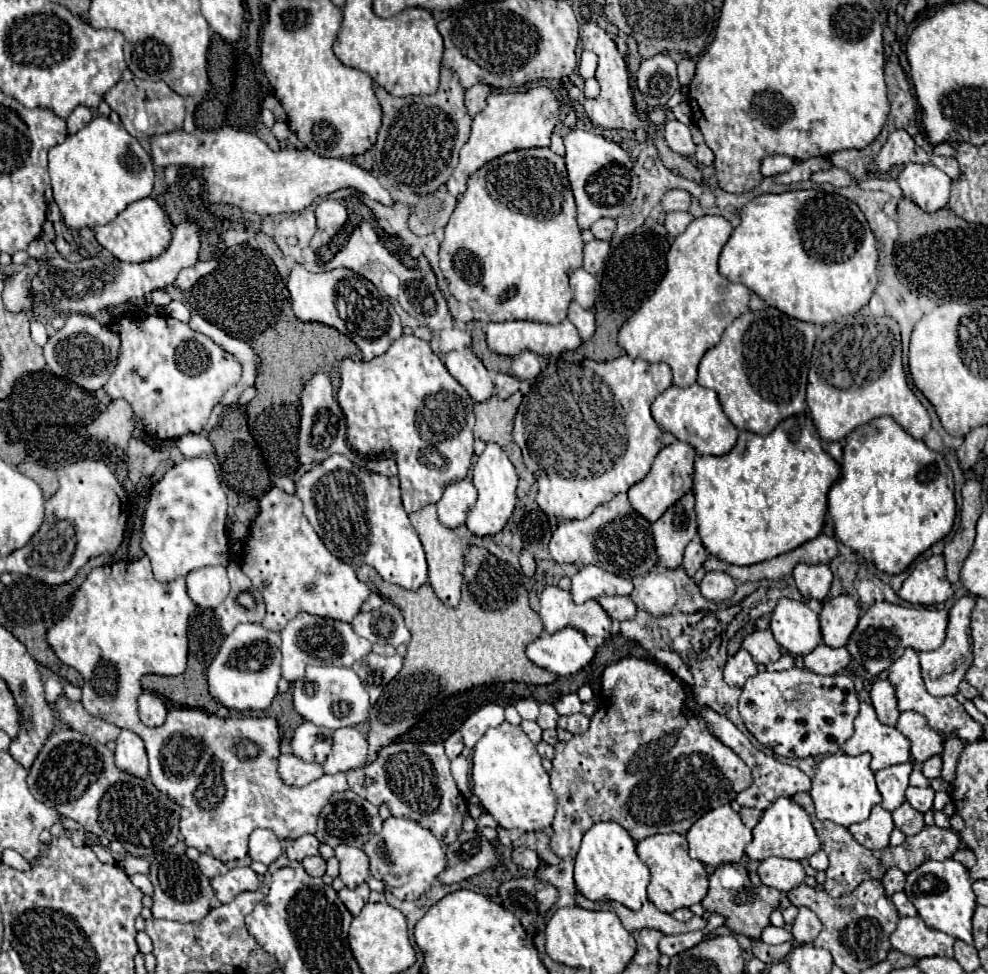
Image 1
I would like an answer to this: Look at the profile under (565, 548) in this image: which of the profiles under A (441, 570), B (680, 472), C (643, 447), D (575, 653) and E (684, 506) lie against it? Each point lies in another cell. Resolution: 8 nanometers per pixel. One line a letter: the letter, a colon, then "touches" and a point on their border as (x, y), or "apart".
A: apart
B: touches (637, 510)
C: touches (593, 509)
D: apart
E: touches (654, 543)

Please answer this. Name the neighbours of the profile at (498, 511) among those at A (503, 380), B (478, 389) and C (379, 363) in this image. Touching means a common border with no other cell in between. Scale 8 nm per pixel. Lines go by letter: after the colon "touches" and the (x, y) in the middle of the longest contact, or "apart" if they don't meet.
A: apart
B: apart
C: touches (471, 465)

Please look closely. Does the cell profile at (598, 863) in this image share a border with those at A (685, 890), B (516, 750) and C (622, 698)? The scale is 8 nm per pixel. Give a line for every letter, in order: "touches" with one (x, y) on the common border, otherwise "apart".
A: touches (645, 866)
B: apart
C: touches (605, 820)

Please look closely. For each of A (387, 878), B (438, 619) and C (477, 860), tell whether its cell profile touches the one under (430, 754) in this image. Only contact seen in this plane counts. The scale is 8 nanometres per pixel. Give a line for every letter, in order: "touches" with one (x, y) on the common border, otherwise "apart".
A: touches (421, 826)
B: touches (379, 749)
C: touches (455, 839)

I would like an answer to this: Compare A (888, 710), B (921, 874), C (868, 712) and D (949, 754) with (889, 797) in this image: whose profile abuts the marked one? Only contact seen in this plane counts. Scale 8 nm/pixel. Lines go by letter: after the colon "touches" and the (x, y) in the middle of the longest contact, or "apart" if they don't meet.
A: apart
B: apart
C: touches (891, 765)
D: apart

